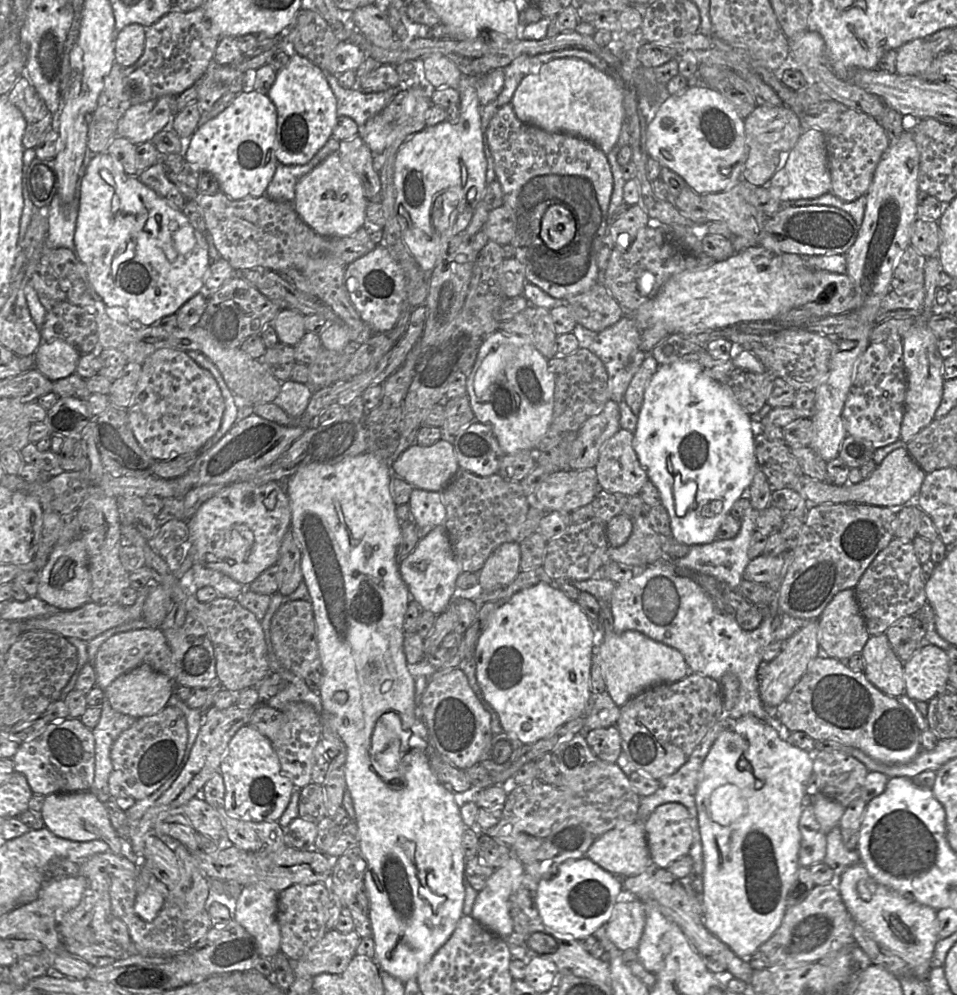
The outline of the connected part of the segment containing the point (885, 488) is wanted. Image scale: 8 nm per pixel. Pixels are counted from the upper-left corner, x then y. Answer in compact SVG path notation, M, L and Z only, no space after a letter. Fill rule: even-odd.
M903 447L889 453L869 478L857 484L836 486L802 475L789 484L789 488L798 492L810 505L859 503L898 509L914 501L919 494L925 474Z

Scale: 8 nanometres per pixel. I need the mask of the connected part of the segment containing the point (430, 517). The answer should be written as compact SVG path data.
M413 488L408 505L410 518L419 529L420 539L436 526L443 525L446 509L441 492Z

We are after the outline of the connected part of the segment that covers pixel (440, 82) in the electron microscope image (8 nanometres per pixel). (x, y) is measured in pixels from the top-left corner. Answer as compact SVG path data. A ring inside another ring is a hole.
M432 55L423 60L426 80L435 88L457 89L462 73L450 59L441 55Z

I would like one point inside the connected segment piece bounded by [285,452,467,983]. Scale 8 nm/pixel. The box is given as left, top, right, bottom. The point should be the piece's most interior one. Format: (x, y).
(343, 517)

